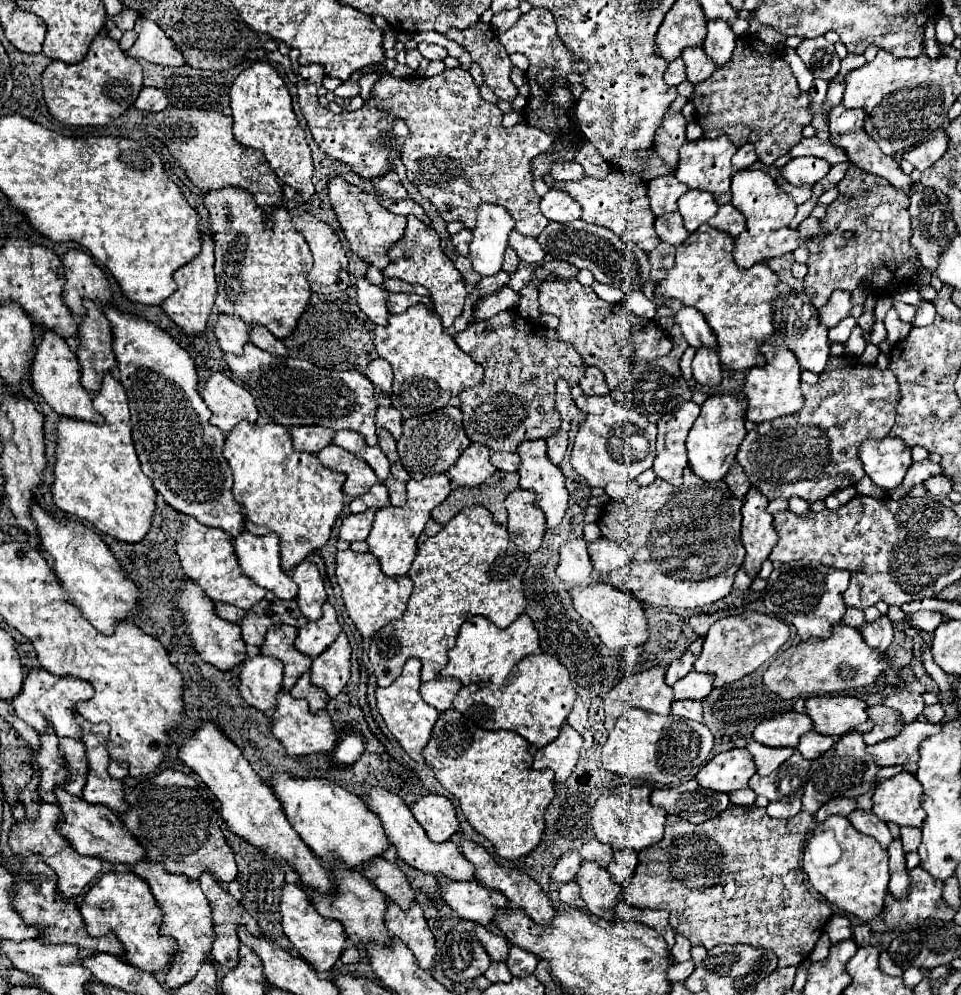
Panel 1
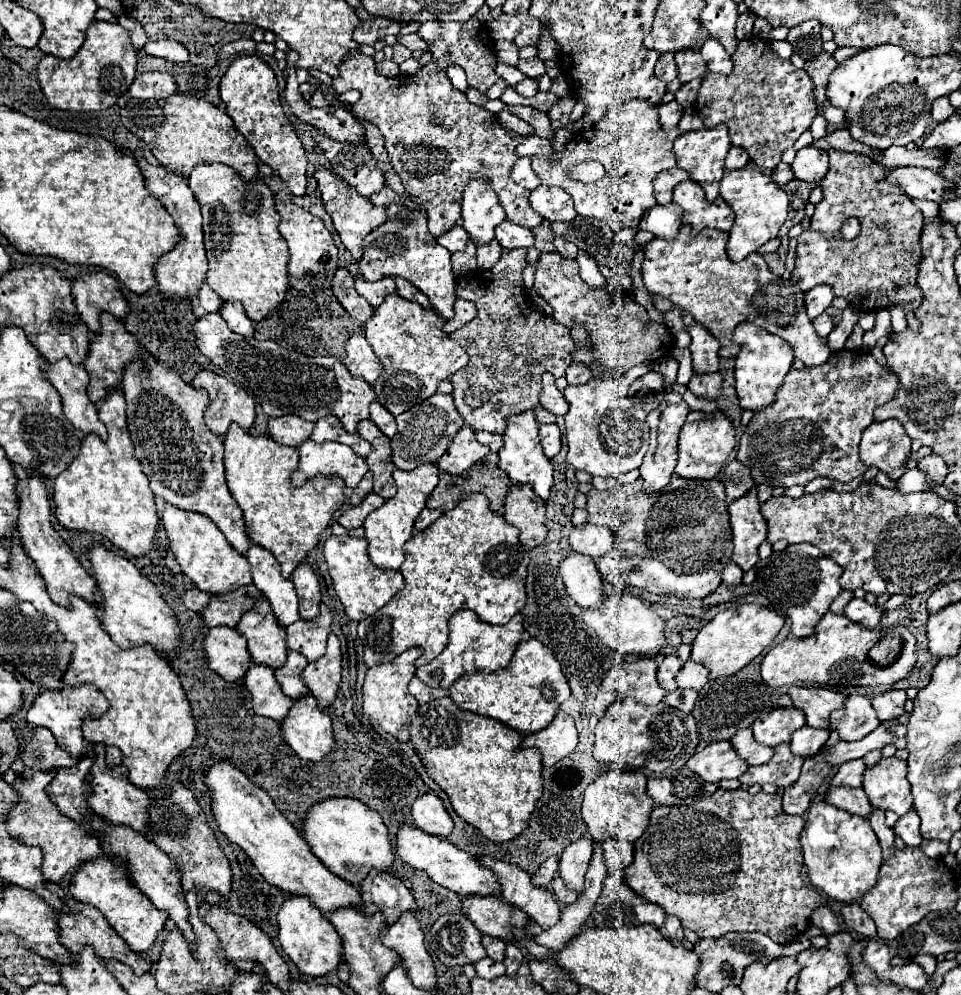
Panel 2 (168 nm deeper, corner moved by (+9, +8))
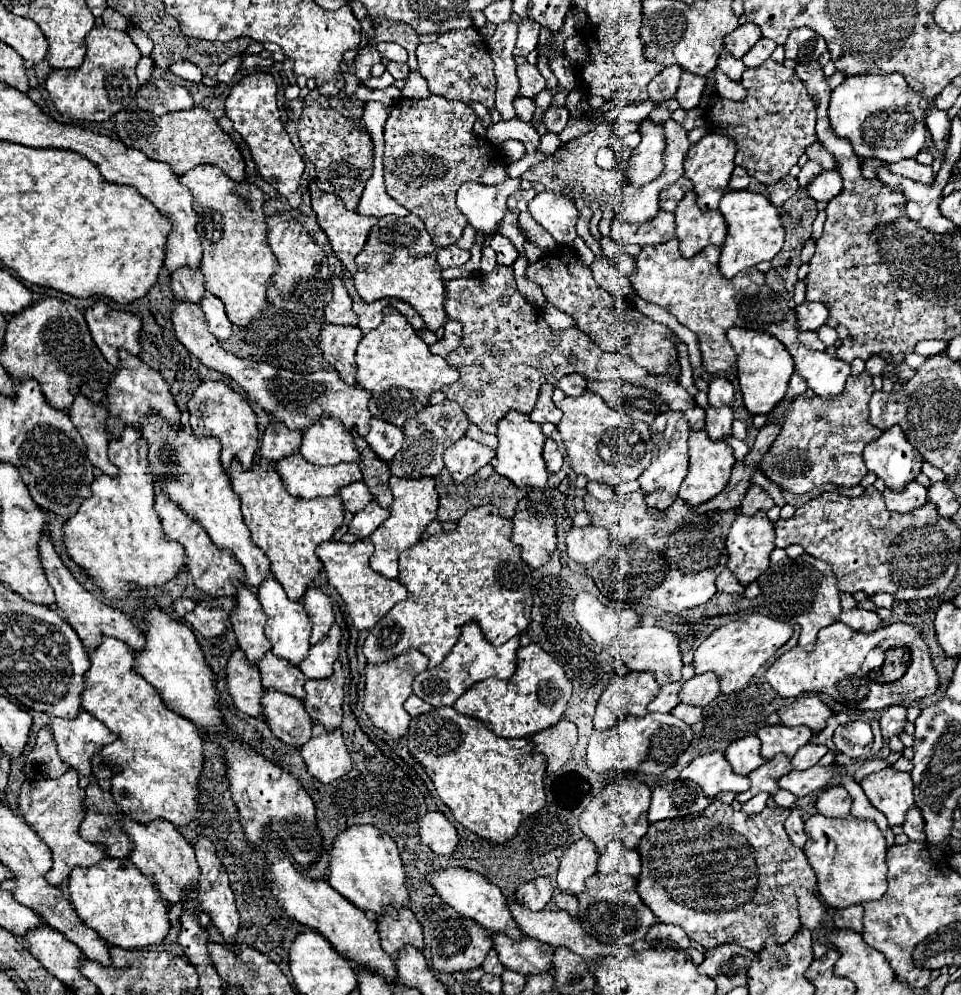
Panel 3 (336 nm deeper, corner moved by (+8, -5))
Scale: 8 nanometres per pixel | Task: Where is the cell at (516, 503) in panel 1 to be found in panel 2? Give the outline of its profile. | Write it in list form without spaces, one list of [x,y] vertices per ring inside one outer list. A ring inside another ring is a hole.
[[[512,485],[504,499],[504,519],[520,529],[520,543],[536,547],[546,537],[546,505],[530,485]]]

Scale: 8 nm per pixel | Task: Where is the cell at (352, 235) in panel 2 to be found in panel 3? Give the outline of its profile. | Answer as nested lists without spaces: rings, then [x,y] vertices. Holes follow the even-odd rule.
[[[315,182],[309,184],[309,192],[311,192],[311,206],[315,210],[315,216],[317,216],[317,222],[321,226],[321,230],[327,234],[329,238],[329,244],[335,252],[335,256],[341,260],[341,264],[351,272],[355,274],[357,272],[357,266],[355,266],[355,256],[361,252],[361,248],[365,246],[365,238],[369,234],[369,228],[377,222],[373,216],[361,216],[357,212],[351,212],[345,208],[345,204],[335,196],[335,194],[325,194],[317,188]]]

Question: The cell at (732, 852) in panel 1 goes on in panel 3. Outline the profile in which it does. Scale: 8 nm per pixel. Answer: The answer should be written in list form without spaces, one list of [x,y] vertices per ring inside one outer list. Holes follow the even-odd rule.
[[[713,800],[705,810],[697,812],[697,814],[689,814],[685,818],[671,818],[665,822],[655,822],[649,826],[649,832],[645,834],[645,838],[639,844],[639,854],[641,854],[641,862],[643,862],[643,870],[637,882],[637,892],[641,894],[641,900],[651,908],[651,912],[667,924],[677,924],[681,926],[687,936],[695,942],[699,942],[703,948],[717,948],[721,944],[741,944],[743,948],[749,948],[753,952],[759,952],[763,948],[763,942],[769,934],[775,934],[777,940],[787,942],[791,938],[791,934],[795,934],[801,928],[799,922],[799,912],[797,912],[797,898],[795,898],[795,890],[797,888],[815,888],[815,874],[813,868],[809,866],[805,854],[801,848],[793,848],[793,844],[789,842],[787,834],[785,834],[785,820],[789,816],[787,808],[763,808],[757,814],[745,814],[741,810],[735,810],[731,804],[723,804],[719,800]]]

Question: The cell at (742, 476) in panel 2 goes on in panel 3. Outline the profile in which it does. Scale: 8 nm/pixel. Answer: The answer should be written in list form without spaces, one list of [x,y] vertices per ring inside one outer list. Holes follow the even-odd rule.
[[[753,486],[753,490],[749,490],[749,494],[745,496],[745,502],[741,506],[741,514],[745,516],[753,516],[759,510],[771,510],[775,506],[773,498],[761,488],[761,486]]]

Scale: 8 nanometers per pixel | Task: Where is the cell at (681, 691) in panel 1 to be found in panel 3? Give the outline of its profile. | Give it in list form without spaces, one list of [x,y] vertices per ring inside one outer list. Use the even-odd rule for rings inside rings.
[[[705,672],[701,676],[693,676],[691,680],[685,680],[679,692],[679,698],[683,704],[691,706],[707,706],[711,700],[719,696],[719,680],[713,672]]]

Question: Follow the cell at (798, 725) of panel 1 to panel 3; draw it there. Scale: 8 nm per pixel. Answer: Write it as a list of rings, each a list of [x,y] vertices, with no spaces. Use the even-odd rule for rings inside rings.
[[[783,724],[777,726],[765,726],[759,732],[761,738],[761,756],[765,760],[773,758],[775,754],[787,754],[787,756],[795,756],[795,752],[805,746],[813,732],[805,726],[801,728],[789,728]]]

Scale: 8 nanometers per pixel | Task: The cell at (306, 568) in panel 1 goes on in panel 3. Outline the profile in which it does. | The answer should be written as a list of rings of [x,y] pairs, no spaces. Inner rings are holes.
[[[309,588],[303,596],[303,606],[309,614],[309,620],[313,624],[313,634],[311,634],[311,644],[317,644],[331,628],[331,624],[335,622],[335,614],[333,614],[333,606],[329,596],[323,594],[323,590],[319,588]]]

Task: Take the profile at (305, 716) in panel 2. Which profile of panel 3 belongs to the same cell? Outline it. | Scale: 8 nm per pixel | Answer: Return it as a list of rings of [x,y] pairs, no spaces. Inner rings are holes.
[[[313,722],[313,736],[301,748],[301,756],[307,764],[307,770],[323,784],[345,776],[353,766],[353,758],[347,752],[341,730],[327,732],[317,722]]]

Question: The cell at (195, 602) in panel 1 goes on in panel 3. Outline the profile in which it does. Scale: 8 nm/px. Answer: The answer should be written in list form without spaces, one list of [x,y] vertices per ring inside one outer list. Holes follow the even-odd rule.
[[[235,650],[227,666],[227,686],[233,696],[235,706],[249,716],[263,716],[261,698],[265,688],[261,686],[261,676],[257,664],[249,662],[241,650]]]

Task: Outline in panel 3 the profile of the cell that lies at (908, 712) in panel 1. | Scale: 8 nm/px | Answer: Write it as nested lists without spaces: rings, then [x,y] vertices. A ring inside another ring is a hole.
[[[891,706],[891,708],[887,708],[887,710],[883,712],[883,716],[881,716],[881,720],[879,720],[883,738],[891,738],[891,736],[903,732],[905,714],[907,714],[907,708],[905,708],[905,706]]]

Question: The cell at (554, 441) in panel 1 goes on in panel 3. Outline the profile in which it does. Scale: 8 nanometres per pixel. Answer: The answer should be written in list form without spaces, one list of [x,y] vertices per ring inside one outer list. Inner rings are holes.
[[[551,438],[545,440],[543,458],[545,458],[545,464],[547,464],[547,470],[549,470],[549,472],[559,472],[559,470],[561,470],[561,466],[563,466],[563,456],[561,456],[561,452],[557,450],[555,440],[551,440]]]

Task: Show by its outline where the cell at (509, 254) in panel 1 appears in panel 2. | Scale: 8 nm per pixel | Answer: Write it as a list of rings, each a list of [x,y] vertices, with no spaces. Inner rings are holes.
[[[494,239],[492,243],[488,245],[482,245],[478,251],[476,251],[476,263],[478,263],[478,269],[482,271],[488,271],[496,265],[496,261],[500,261],[500,255],[502,255],[502,245]]]

